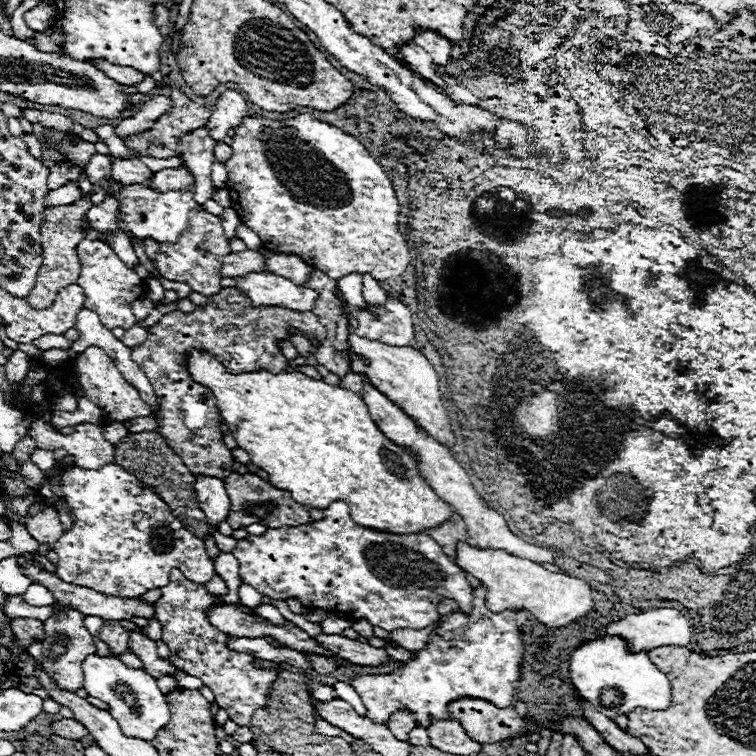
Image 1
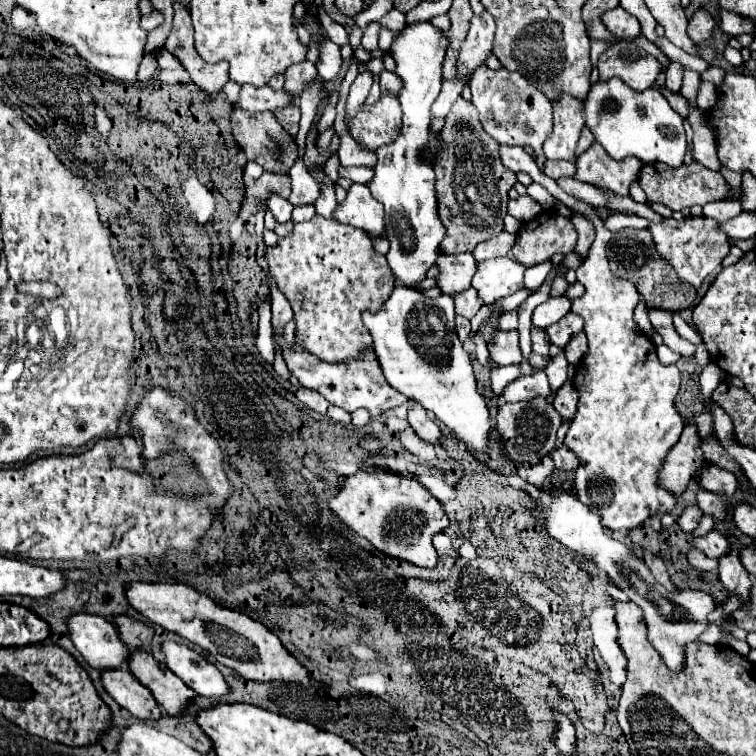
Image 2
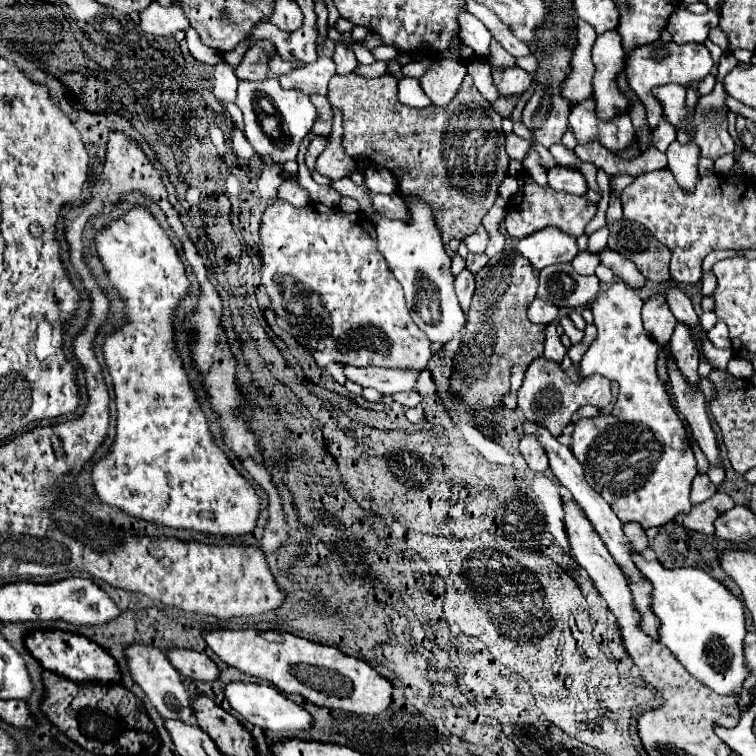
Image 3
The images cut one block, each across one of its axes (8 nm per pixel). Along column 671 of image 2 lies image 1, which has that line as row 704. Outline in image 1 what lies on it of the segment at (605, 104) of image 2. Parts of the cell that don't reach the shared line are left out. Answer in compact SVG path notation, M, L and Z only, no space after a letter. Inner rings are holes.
M90 654L84 660L84 690L88 692L88 696L98 698L108 706L108 712L114 716L114 720L118 720L126 736L152 742L158 730L162 730L170 722L166 696L156 686L156 678L144 670L128 668L114 658L100 658Z

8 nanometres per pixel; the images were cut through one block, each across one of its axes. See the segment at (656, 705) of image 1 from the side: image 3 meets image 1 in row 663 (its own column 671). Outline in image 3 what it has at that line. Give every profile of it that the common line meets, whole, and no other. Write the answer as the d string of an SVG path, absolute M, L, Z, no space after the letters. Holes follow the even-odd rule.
M634 554L634 562L654 586L652 608L656 608L656 616L662 622L660 642L672 650L672 654L696 680L720 696L732 694L736 700L740 700L744 682L752 674L744 660L746 626L742 602L704 570L668 570L662 568L658 560L648 562L640 554Z

